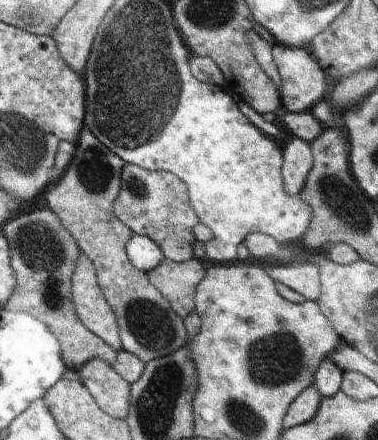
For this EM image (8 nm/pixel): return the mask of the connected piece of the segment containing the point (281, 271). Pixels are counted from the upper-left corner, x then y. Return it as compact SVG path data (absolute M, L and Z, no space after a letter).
M312 263L270 266L263 269L272 280L281 282L308 301L317 301L321 295L321 278L317 266Z

